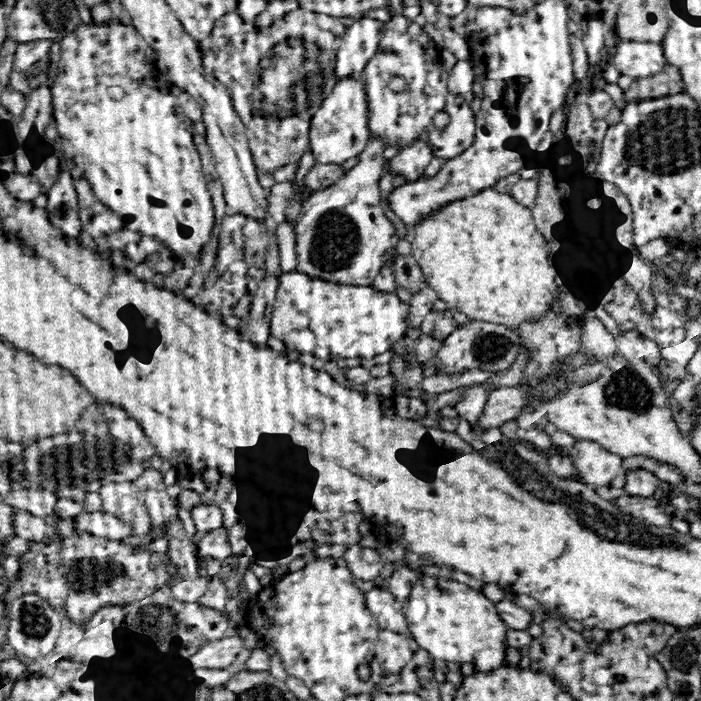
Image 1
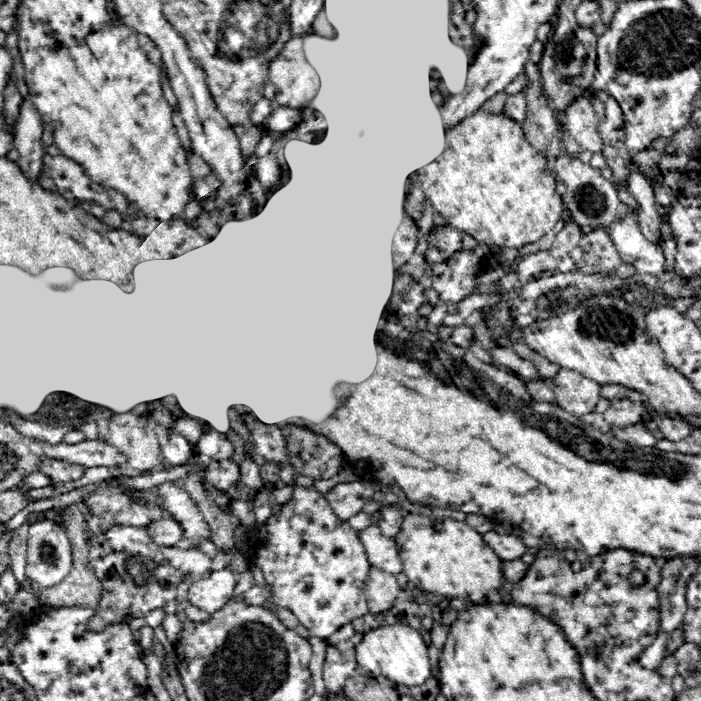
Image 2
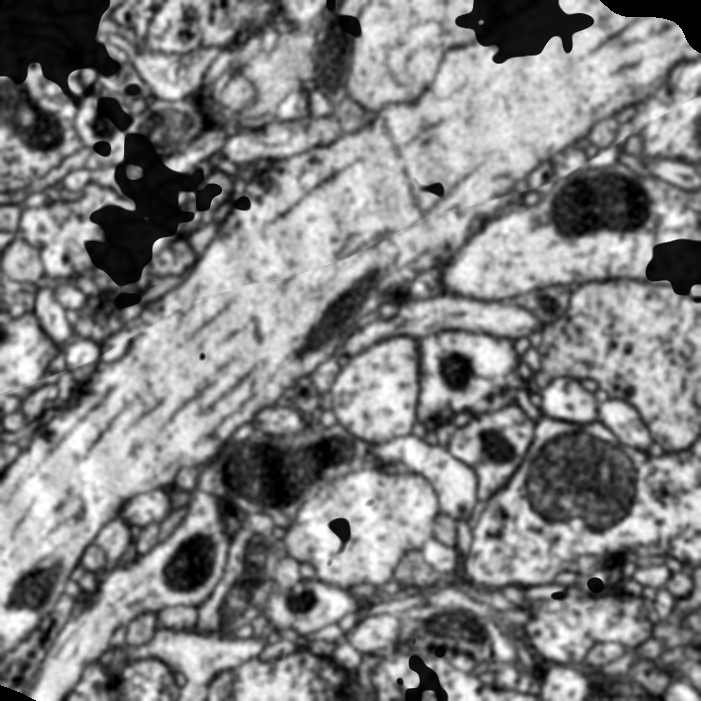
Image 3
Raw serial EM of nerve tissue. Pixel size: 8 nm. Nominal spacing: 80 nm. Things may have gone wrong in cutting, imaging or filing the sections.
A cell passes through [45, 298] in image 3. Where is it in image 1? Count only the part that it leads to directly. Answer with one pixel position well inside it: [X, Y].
[388, 610]

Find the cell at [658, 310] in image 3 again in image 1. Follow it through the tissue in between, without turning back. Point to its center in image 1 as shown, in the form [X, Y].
[278, 76]

